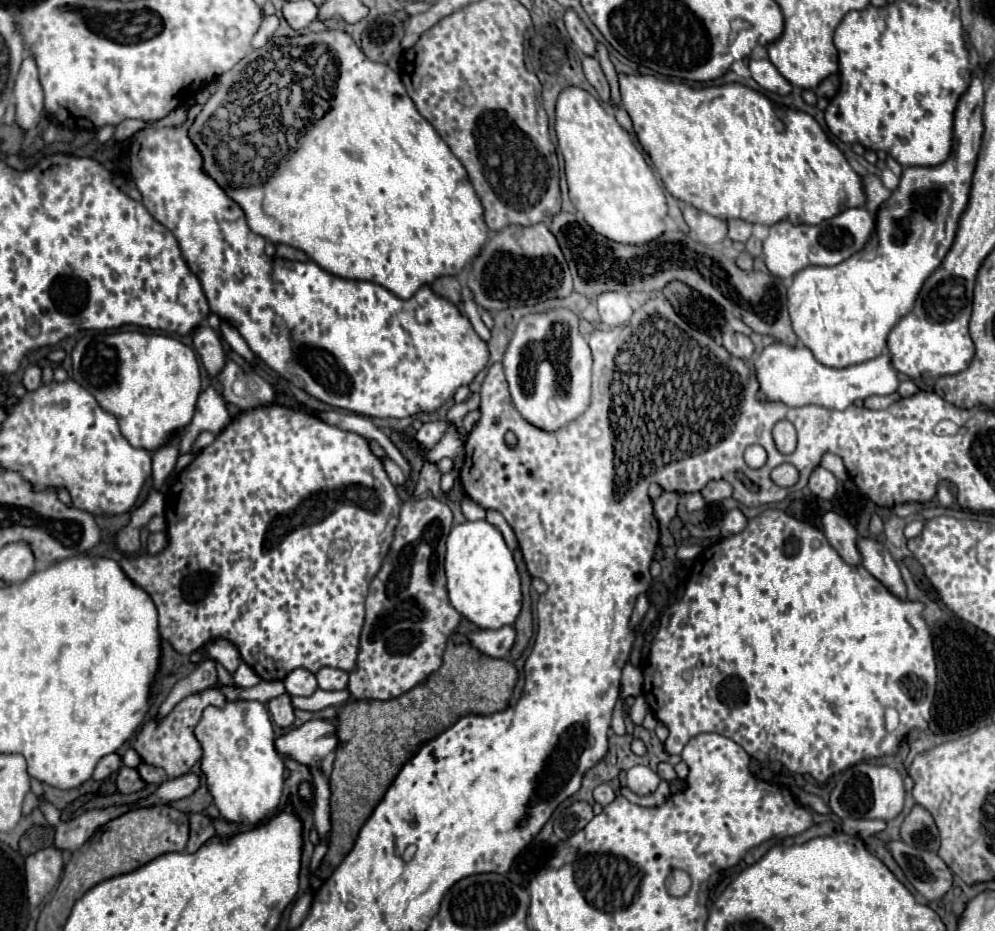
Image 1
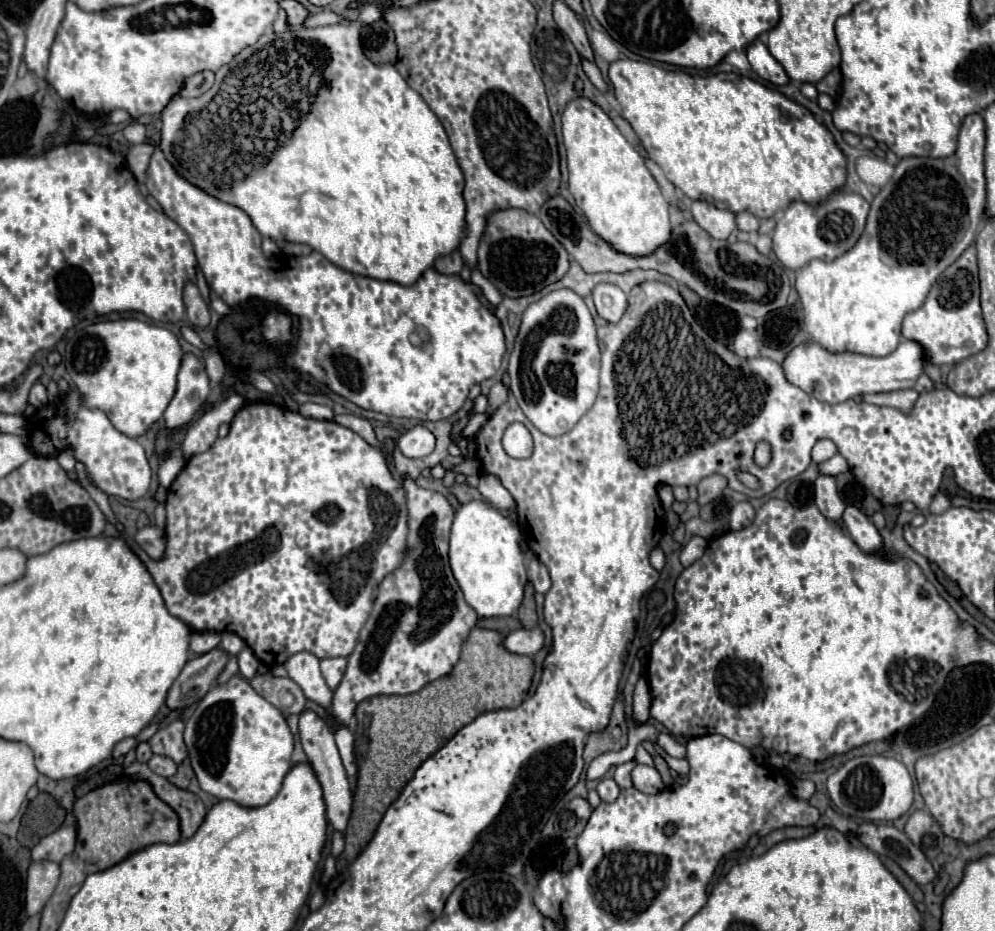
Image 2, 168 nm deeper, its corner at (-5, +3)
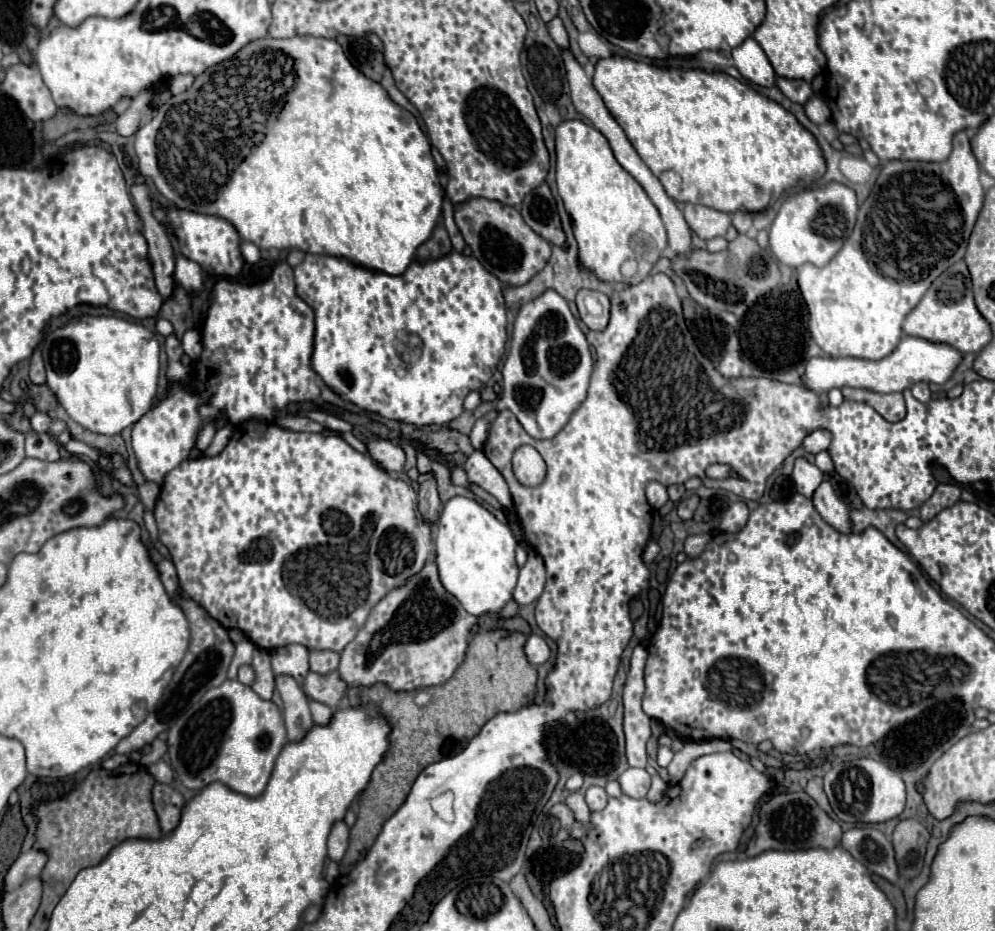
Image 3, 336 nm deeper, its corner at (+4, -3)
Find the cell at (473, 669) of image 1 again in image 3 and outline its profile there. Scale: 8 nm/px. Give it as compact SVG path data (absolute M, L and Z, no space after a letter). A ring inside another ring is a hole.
M506 629L476 633L472 637L470 645L468 645L466 659L458 667L454 677L450 681L438 685L438 687L428 689L434 695L434 703L430 703L426 707L416 707L414 705L416 691L392 691L390 687L386 687L386 683L374 683L374 685L370 685L370 689L368 687L352 687L348 691L350 705L368 705L368 703L372 703L374 707L378 707L378 711L390 719L392 735L390 735L390 749L386 753L386 759L374 769L370 785L366 787L366 791L358 799L360 811L358 811L358 819L356 819L354 827L350 829L350 847L348 847L348 853L344 855L344 859L340 861L340 867L344 871L354 867L368 853L368 849L374 845L374 839L382 831L382 823L386 819L390 819L390 815L394 815L394 811L398 811L398 807L406 801L406 795L410 793L410 787L414 785L414 779L430 763L436 763L438 759L446 759L450 755L460 753L466 747L466 743L474 735L478 735L478 731L484 727L484 723L490 721L494 715L504 713L504 711L518 711L518 709L522 709L522 707L526 707L526 705L530 705L534 701L538 673L526 659L526 653L524 653L526 639L528 637L524 633L506 631Z

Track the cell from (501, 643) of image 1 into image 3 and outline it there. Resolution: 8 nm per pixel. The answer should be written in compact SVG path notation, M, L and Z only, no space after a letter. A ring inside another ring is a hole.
M530 635L528 641L526 641L526 647L524 647L526 655L528 655L528 661L532 665L542 665L548 661L550 657L550 647L546 645L546 641L540 637L540 635Z

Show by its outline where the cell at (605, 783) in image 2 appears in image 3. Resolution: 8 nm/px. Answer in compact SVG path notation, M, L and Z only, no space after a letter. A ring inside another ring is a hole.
M590 787L586 791L586 803L590 807L590 811L602 811L606 807L606 791L602 787Z

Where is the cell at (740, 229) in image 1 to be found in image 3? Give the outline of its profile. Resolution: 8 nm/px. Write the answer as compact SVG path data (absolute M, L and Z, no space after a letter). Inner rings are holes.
M748 211L732 213L732 225L738 229L738 233L748 233L748 229L752 227L752 213Z

